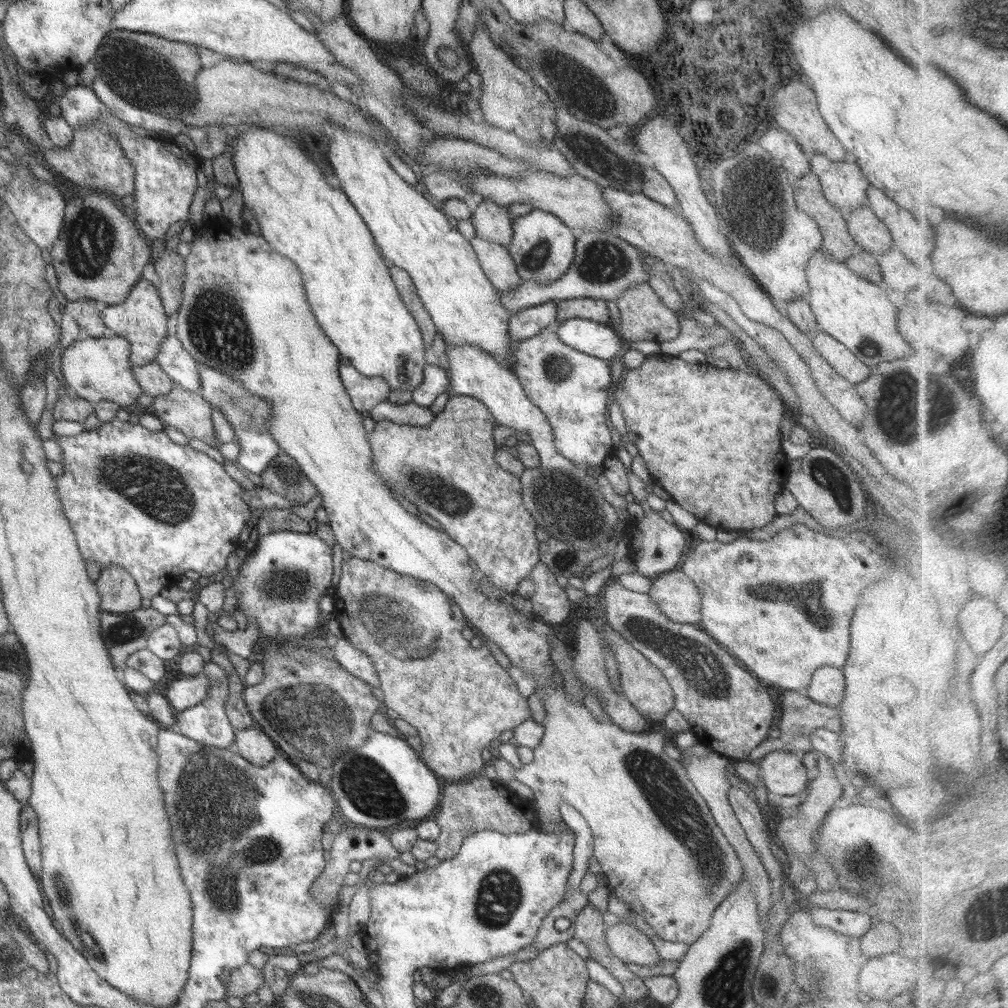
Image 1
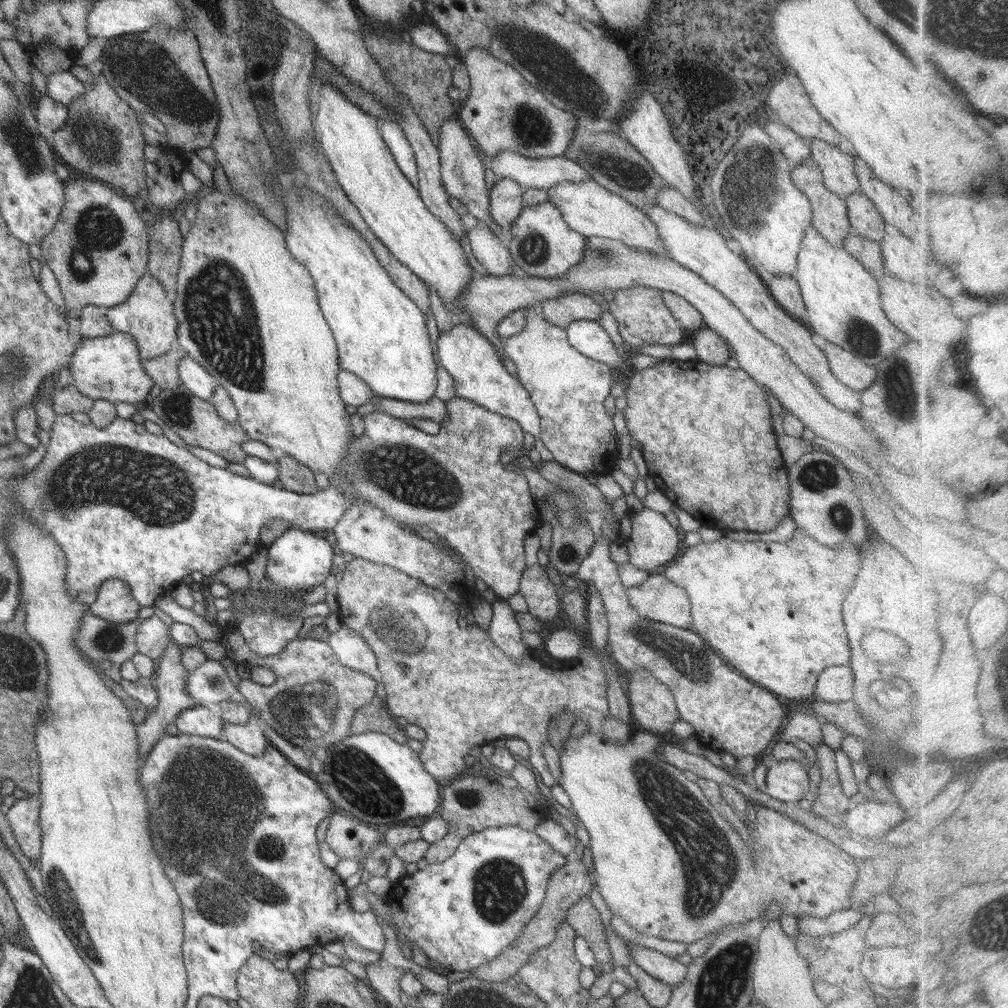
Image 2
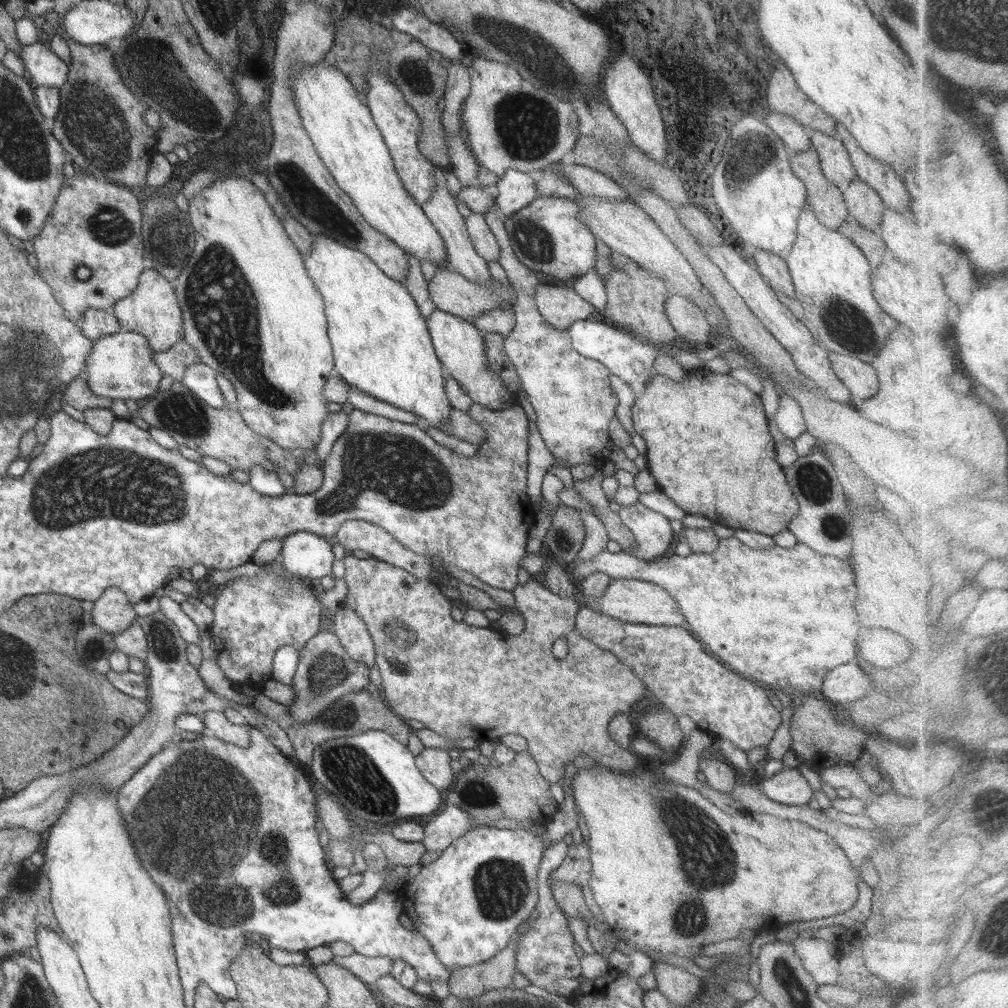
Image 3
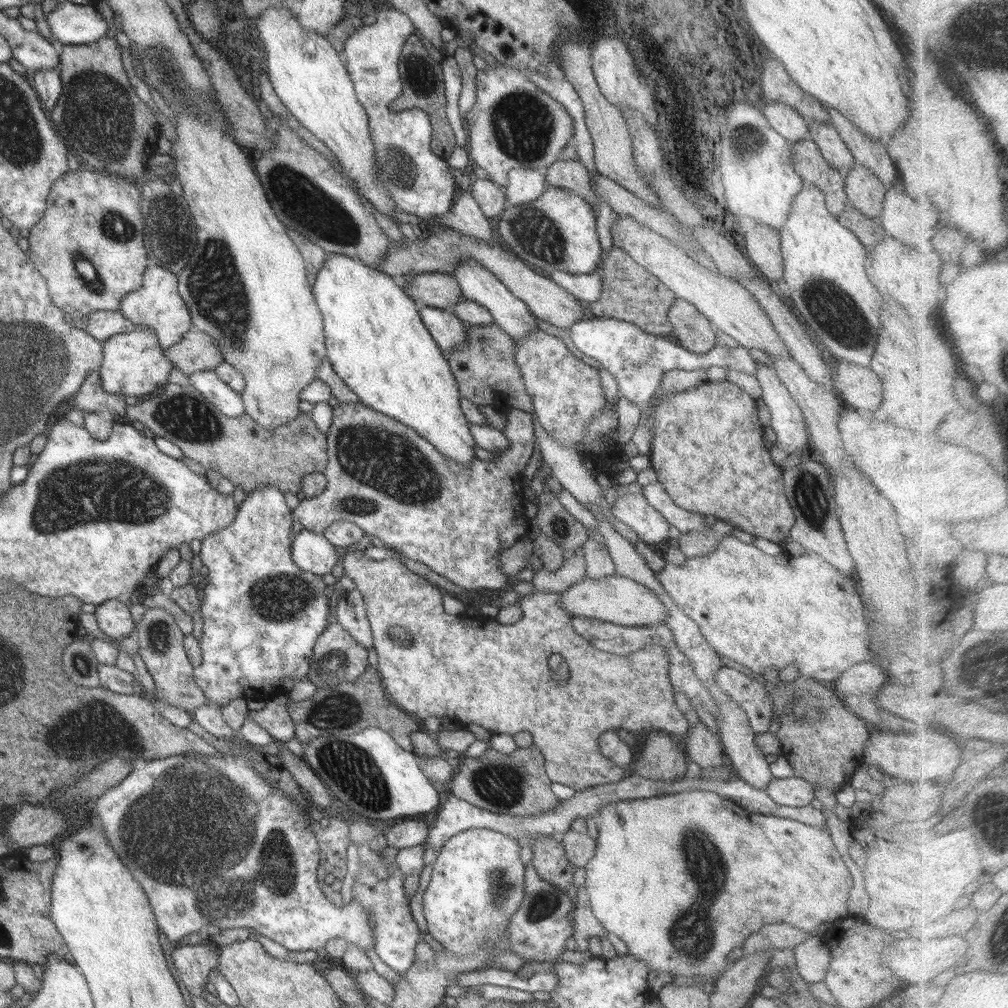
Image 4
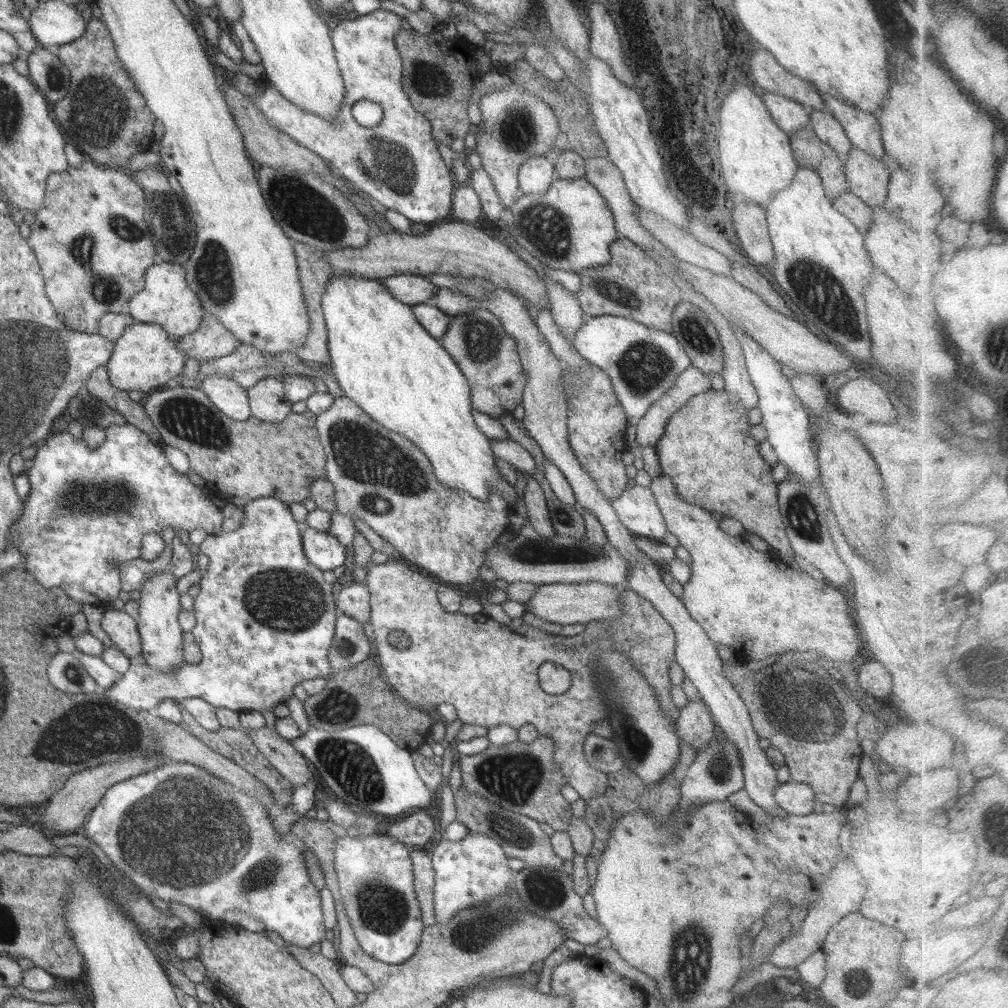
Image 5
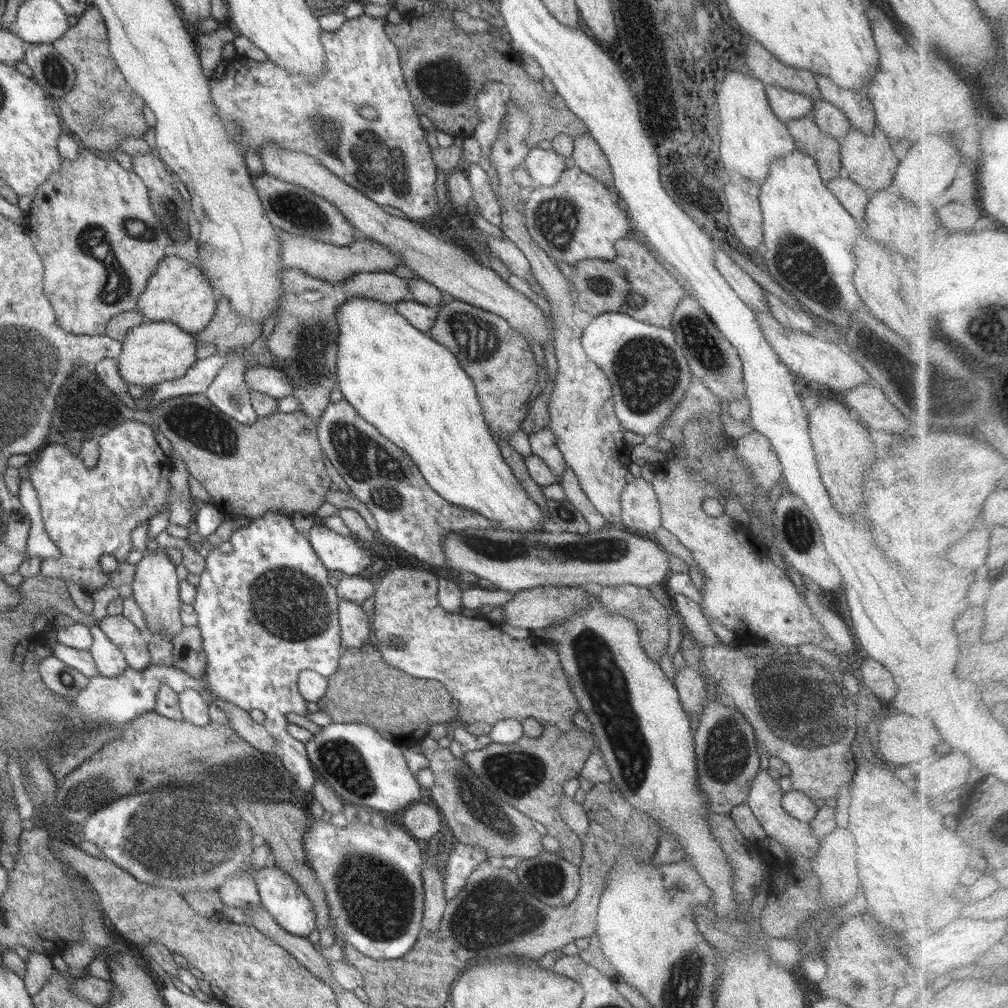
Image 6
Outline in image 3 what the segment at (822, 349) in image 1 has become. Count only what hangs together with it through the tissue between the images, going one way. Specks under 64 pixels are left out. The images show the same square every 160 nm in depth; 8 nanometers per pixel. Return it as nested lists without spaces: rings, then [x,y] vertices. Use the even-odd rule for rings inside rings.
[[[827,351],[833,371],[854,396],[854,404],[868,400],[879,391],[877,372],[870,363],[834,351]]]

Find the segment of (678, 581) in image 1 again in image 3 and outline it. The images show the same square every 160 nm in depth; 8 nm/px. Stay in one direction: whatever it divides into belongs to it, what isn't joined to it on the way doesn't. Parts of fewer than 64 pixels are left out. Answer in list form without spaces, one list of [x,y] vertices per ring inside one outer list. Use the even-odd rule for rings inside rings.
[[[614,579],[606,588],[606,593],[602,595],[602,599],[598,599],[596,602],[598,602],[597,607],[600,610],[600,614],[612,616],[612,618],[622,620],[622,622],[636,625],[663,625],[688,628],[678,602],[664,588],[650,582]]]

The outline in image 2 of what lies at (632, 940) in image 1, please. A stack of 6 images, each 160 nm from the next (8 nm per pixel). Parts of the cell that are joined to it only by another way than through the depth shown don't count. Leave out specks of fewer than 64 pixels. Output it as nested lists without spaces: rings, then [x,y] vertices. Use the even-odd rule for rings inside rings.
[[[636,945],[631,950],[631,958],[643,971],[650,976],[669,984],[674,988],[687,973],[687,966],[678,959],[666,956],[661,952]]]

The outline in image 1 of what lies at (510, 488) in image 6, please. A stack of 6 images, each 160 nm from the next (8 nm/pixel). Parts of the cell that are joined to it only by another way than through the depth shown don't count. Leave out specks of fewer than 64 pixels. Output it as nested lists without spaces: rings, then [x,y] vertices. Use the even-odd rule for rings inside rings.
[[[251,125],[240,127],[238,132],[239,134],[236,140],[234,140],[234,152],[232,152],[232,156],[229,156],[229,158],[234,164],[236,176],[238,177],[238,187],[243,196],[243,204],[254,213],[257,232],[261,237],[278,252],[278,254],[294,261],[295,266],[299,268],[303,276],[302,280],[304,290],[306,291],[306,300],[321,330],[324,331],[324,334],[330,339],[330,342],[338,348],[343,361],[354,366],[359,373],[367,377],[382,377],[388,381],[391,390],[413,391],[423,379],[423,368],[424,365],[427,365],[425,361],[427,346],[424,344],[424,339],[422,338],[419,326],[416,324],[416,319],[406,308],[405,302],[402,302],[395,282],[389,273],[389,266],[386,264],[386,260],[377,249],[370,229],[366,227],[364,220],[356,208],[354,208],[355,206],[349,201],[346,193],[342,192],[342,189],[335,189],[330,186],[318,163],[308,158],[308,154],[300,148],[300,144],[288,137],[284,131],[271,127]]]

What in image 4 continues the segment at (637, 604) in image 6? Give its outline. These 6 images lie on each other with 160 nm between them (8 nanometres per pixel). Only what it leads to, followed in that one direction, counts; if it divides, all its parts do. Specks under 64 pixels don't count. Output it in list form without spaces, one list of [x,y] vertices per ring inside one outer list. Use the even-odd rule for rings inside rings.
[[[354,550],[343,552],[341,564],[344,565],[344,572],[356,585],[358,592],[364,595],[364,603],[366,603],[366,617],[368,618],[371,632],[373,635],[373,647],[378,655],[378,675],[381,677],[382,688],[386,690],[386,694],[394,702],[398,708],[407,712],[412,717],[423,722],[430,716],[438,718],[450,718],[455,724],[461,727],[466,724],[477,724],[486,728],[490,733],[513,735],[517,732],[529,732],[533,736],[533,744],[543,754],[545,760],[546,774],[550,777],[553,783],[562,784],[573,788],[576,792],[588,787],[595,787],[606,783],[615,783],[622,780],[626,775],[627,765],[618,766],[613,760],[606,758],[599,751],[598,741],[599,736],[607,730],[616,728],[626,729],[629,731],[642,731],[645,728],[655,728],[658,730],[668,731],[674,735],[679,735],[687,732],[690,729],[689,722],[684,713],[676,705],[672,684],[670,683],[669,675],[667,674],[667,652],[661,646],[649,644],[647,648],[643,648],[638,652],[620,656],[610,654],[602,650],[598,650],[593,644],[590,644],[584,637],[579,636],[572,628],[572,614],[568,614],[566,610],[562,610],[560,604],[560,593],[546,594],[546,592],[532,592],[524,596],[519,601],[522,619],[518,620],[514,625],[502,625],[493,618],[487,616],[481,617],[466,617],[453,616],[445,612],[442,602],[442,591],[436,586],[433,586],[428,580],[422,576],[411,572],[398,559],[392,559],[387,556],[381,562],[376,562],[366,557],[365,550]],[[551,654],[561,654],[568,664],[569,674],[568,680],[564,684],[558,684],[553,679],[553,672],[548,665],[548,658]]]

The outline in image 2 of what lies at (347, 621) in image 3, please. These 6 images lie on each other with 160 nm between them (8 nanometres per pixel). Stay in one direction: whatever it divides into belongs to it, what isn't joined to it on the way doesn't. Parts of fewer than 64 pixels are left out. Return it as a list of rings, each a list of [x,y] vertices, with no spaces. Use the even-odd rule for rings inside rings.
[[[342,625],[340,630],[331,634],[327,643],[344,666],[371,676],[376,684],[382,683],[377,656],[356,631]]]

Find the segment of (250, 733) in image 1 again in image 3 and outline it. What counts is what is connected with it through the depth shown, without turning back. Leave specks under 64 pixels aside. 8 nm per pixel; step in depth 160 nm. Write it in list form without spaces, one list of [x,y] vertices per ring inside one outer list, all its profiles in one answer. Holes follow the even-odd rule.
[[[208,711],[200,717],[204,721],[205,727],[212,730],[216,738],[239,747],[248,748],[250,746],[248,729],[251,726],[248,723],[245,725],[234,724],[223,712]]]

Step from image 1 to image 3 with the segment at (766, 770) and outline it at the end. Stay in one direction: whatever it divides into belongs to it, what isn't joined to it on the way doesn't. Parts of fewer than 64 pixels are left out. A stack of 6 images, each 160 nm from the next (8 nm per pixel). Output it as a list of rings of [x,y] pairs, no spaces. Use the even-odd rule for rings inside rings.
[[[792,767],[776,771],[770,778],[764,778],[759,785],[770,800],[788,806],[806,805],[814,798],[814,791],[806,778]]]

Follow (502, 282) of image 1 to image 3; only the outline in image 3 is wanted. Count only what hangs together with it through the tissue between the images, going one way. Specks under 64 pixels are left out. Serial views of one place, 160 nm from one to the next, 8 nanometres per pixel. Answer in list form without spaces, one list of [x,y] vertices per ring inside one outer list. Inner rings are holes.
[[[472,213],[467,218],[464,217],[464,224],[466,224],[466,229],[468,229],[470,240],[476,252],[486,262],[497,261],[501,253],[501,248],[494,233],[486,225],[484,215]]]

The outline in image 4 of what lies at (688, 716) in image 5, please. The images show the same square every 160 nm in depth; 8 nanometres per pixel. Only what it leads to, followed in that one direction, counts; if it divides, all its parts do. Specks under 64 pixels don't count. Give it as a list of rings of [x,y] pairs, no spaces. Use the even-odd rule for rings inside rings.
[[[697,722],[686,732],[686,750],[689,758],[701,768],[717,768],[727,759],[722,750],[722,742],[714,733],[706,729],[706,725]]]

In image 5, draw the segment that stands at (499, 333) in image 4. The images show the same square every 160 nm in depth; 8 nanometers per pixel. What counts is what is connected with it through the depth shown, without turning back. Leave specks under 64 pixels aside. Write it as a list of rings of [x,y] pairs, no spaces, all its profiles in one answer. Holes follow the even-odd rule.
[[[483,306],[452,316],[440,342],[466,376],[474,409],[498,418],[520,406],[527,383],[526,373],[516,350],[517,342],[505,332],[497,316]]]

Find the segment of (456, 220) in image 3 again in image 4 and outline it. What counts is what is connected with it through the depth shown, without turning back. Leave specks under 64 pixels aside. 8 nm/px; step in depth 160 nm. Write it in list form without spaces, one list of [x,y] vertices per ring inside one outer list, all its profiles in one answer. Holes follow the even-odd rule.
[[[464,259],[460,261],[452,272],[464,299],[480,304],[490,311],[496,323],[504,332],[507,332],[514,340],[529,335],[534,329],[538,329],[536,319],[532,317],[527,304],[520,300],[510,289],[492,274],[476,259]]]

